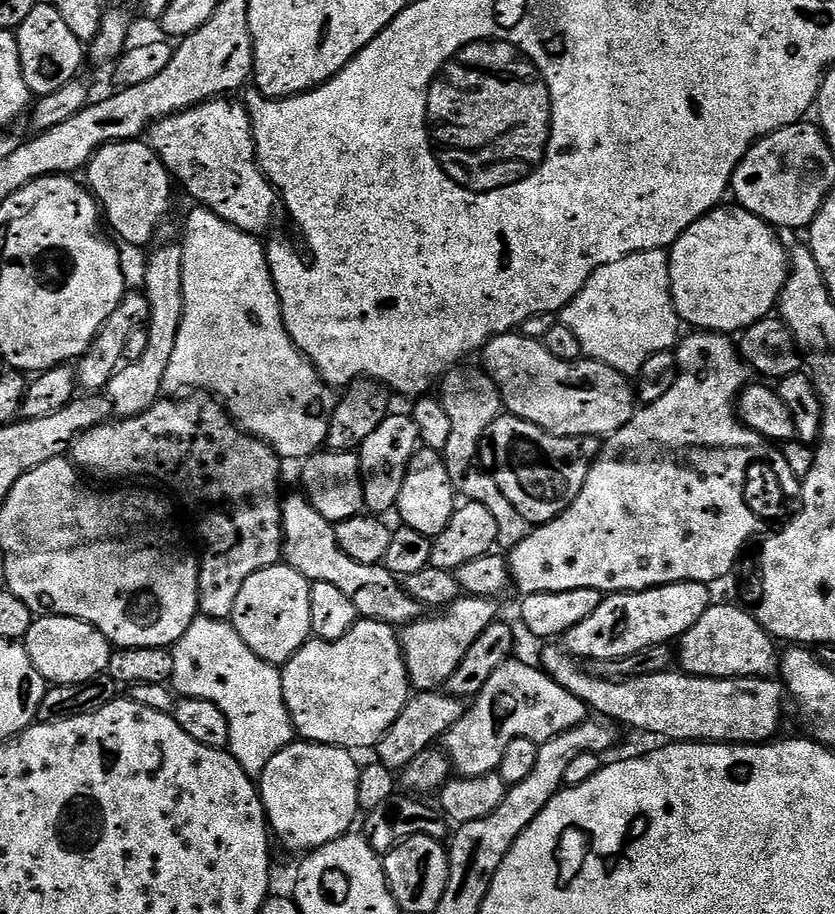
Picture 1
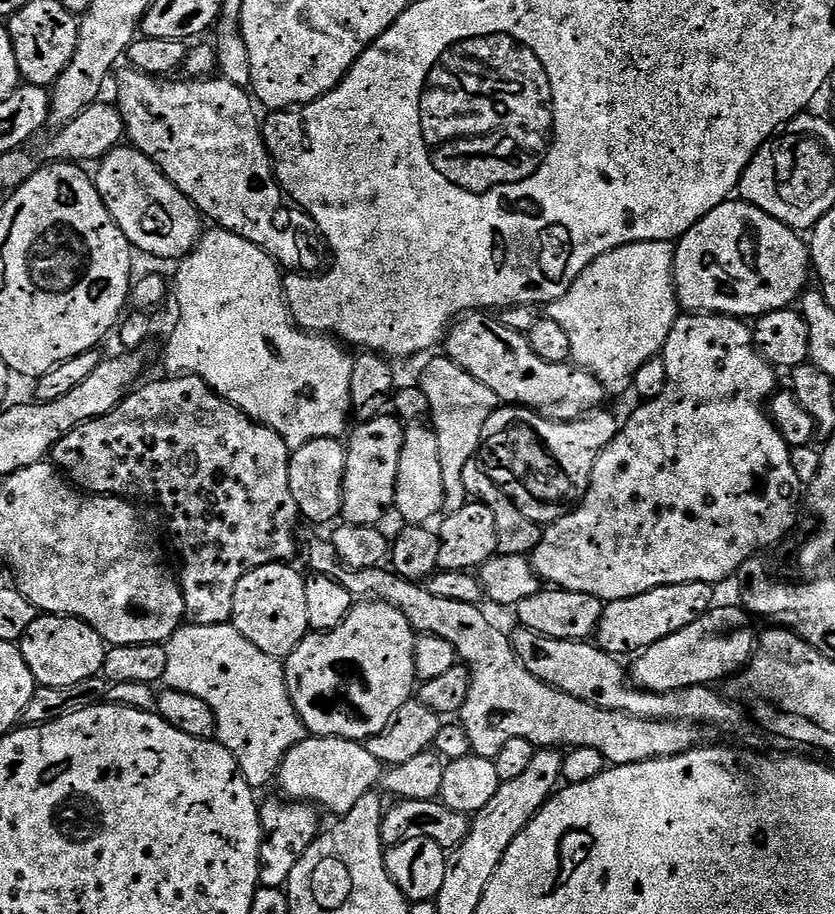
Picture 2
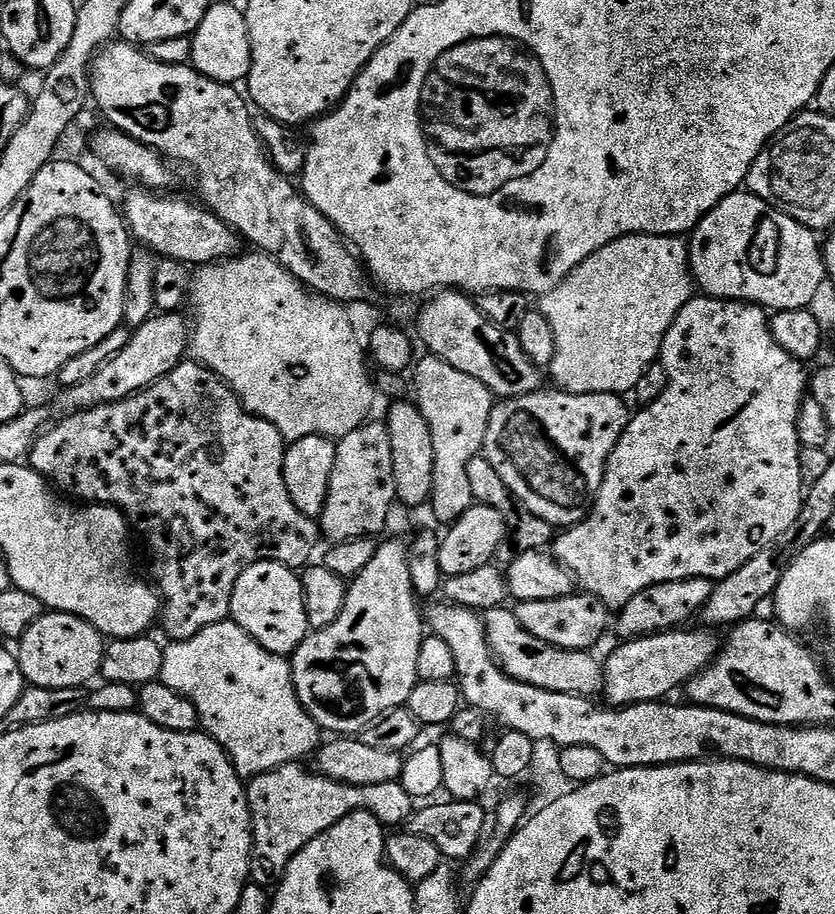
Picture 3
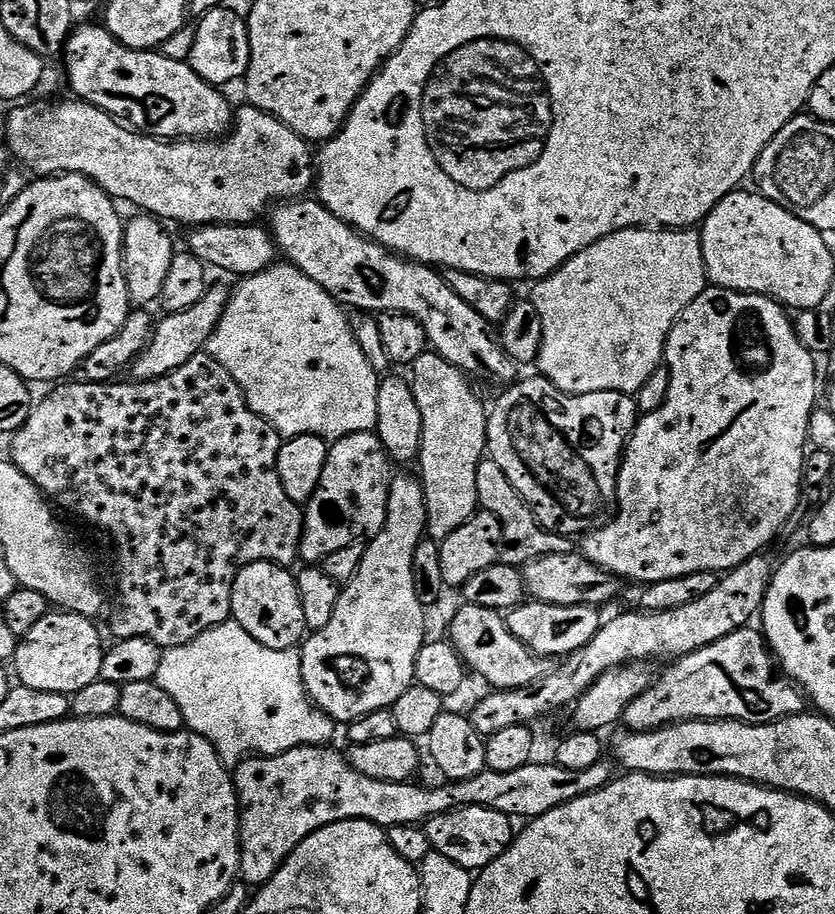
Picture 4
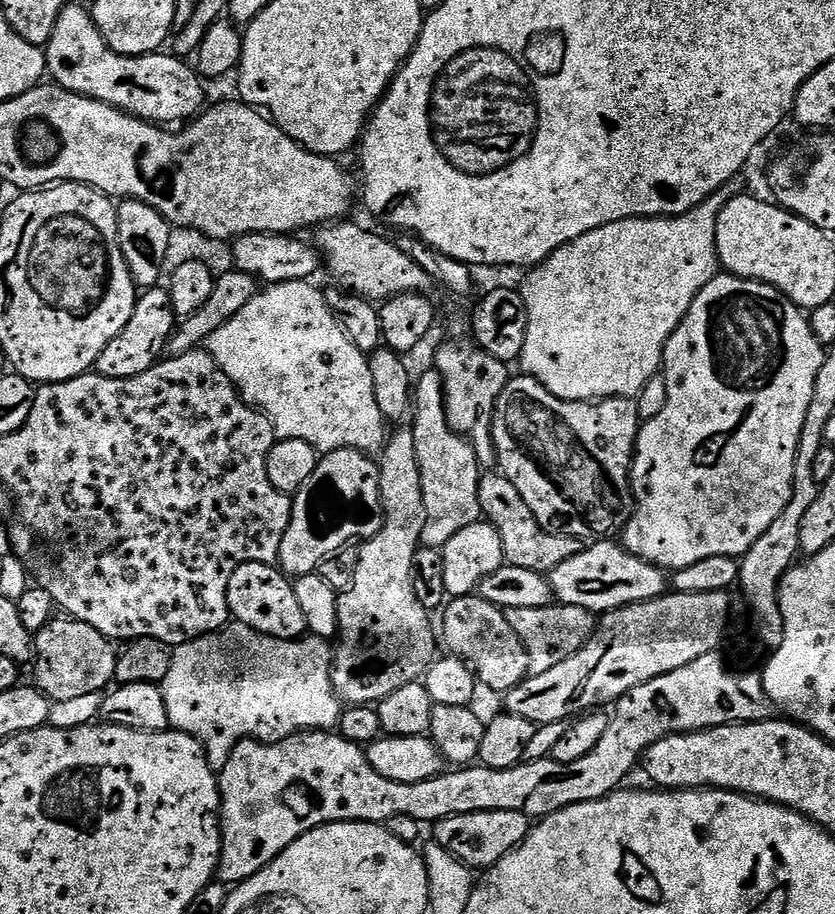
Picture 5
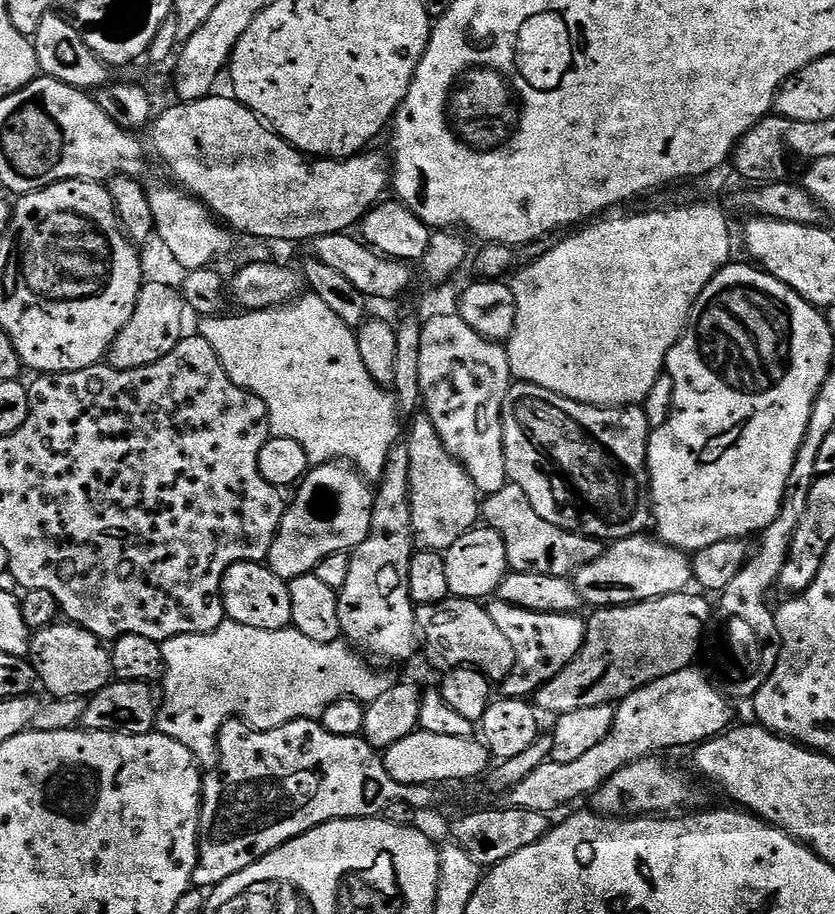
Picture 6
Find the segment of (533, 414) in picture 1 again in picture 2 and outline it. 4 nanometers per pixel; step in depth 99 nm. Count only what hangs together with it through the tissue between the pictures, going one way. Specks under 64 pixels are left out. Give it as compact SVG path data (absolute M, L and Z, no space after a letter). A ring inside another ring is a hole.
M483 311L469 312L455 321L454 327L446 337L446 354L462 370L474 374L482 386L490 386L494 390L497 401L503 402L508 406L519 406L529 408L540 416L545 416L551 420L577 420L590 412L595 412L601 407L600 404L606 399L604 385L598 382L585 368L577 368L571 363L551 364L538 358L530 346L527 335L523 332L510 330L499 318L492 314L485 314Z

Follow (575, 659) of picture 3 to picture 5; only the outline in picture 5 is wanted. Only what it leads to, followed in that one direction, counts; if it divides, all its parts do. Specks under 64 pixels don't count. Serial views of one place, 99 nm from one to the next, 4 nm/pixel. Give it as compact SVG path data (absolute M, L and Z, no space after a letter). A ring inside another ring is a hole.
M478 594L470 596L457 596L449 599L443 605L442 613L444 617L438 620L438 632L442 637L444 644L449 653L453 656L460 657L468 663L469 668L476 673L479 683L484 684L492 692L500 692L499 694L507 694L514 686L518 686L529 675L528 655L522 646L522 642L518 638L518 634L514 634L514 630L510 626L507 615L495 604L486 602Z

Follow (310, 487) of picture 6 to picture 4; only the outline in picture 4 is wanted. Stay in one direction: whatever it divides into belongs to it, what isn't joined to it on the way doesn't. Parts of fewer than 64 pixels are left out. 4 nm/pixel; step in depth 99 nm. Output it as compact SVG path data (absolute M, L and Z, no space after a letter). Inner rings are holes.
M375 431L359 432L344 436L341 440L331 441L326 458L326 466L322 466L322 478L318 478L318 490L303 505L304 533L300 539L300 560L309 565L319 565L334 550L342 550L342 546L350 546L350 542L364 540L376 536L384 529L386 510L388 509L388 488L392 485L394 465L388 459L388 452Z

